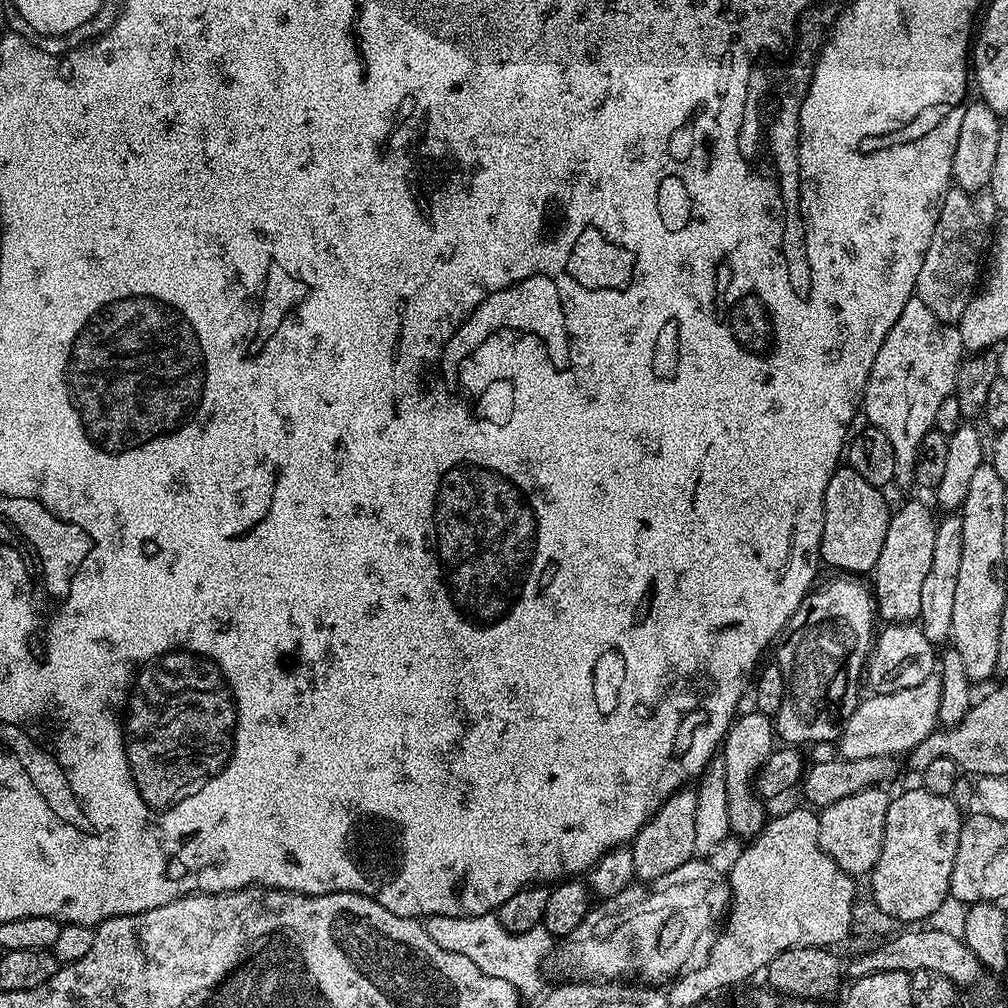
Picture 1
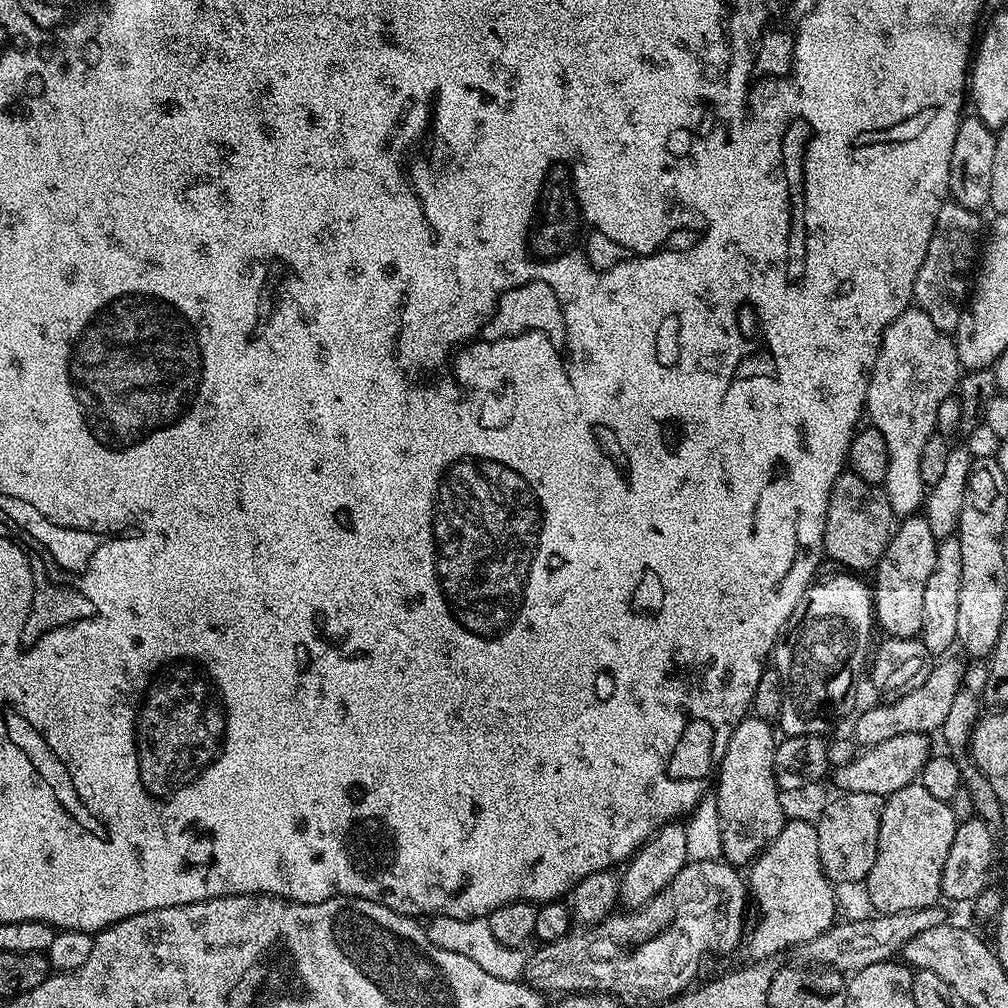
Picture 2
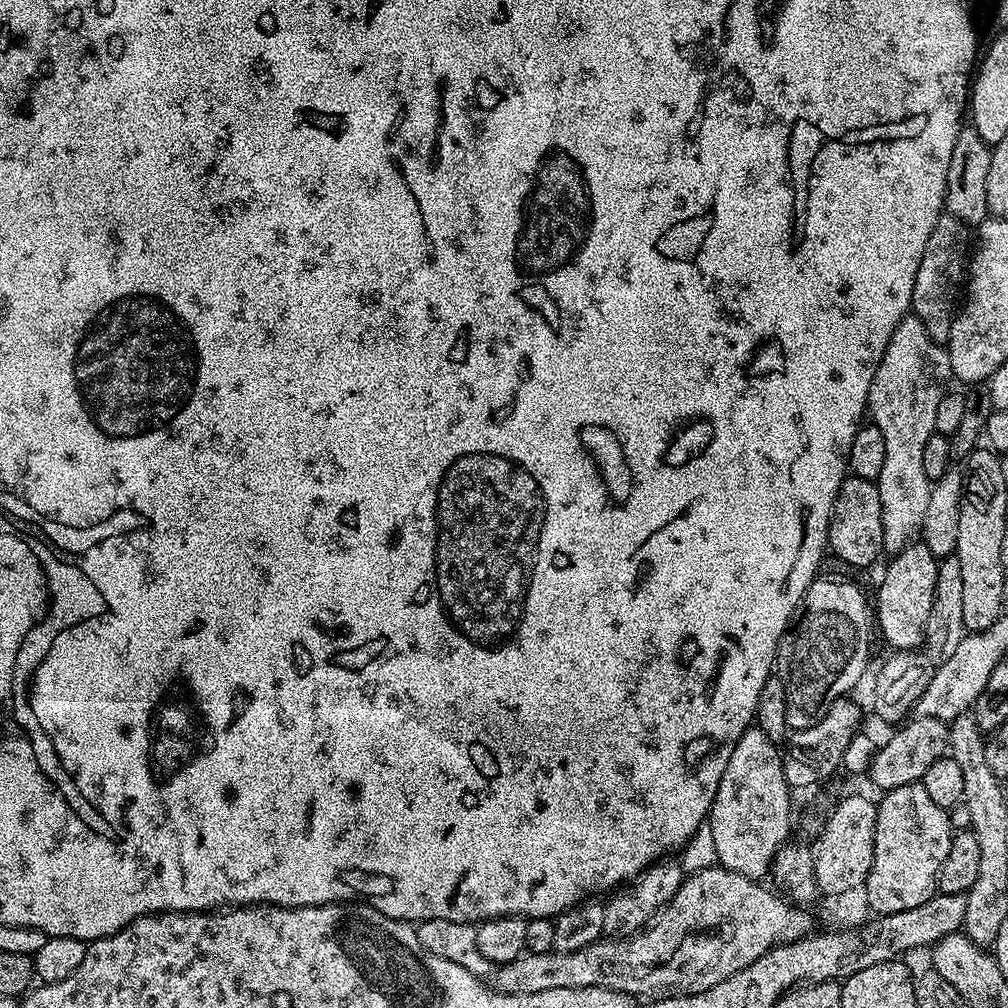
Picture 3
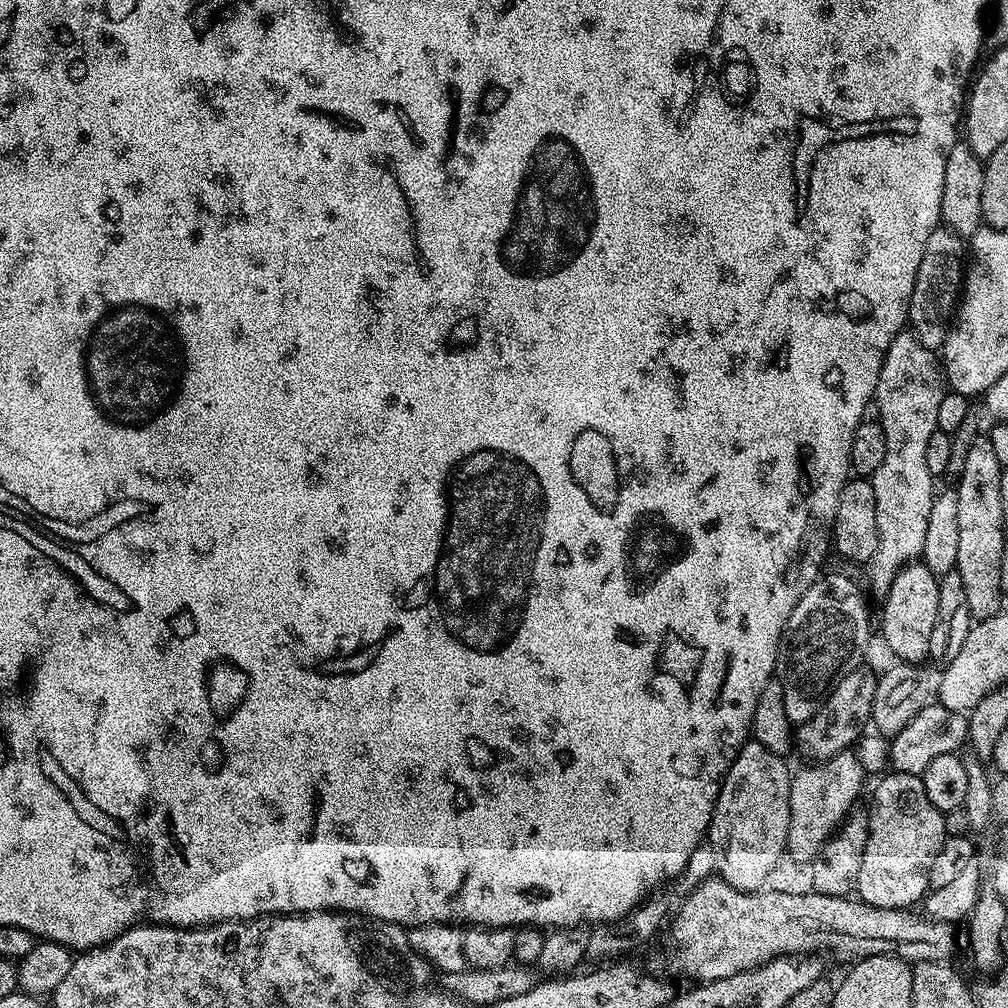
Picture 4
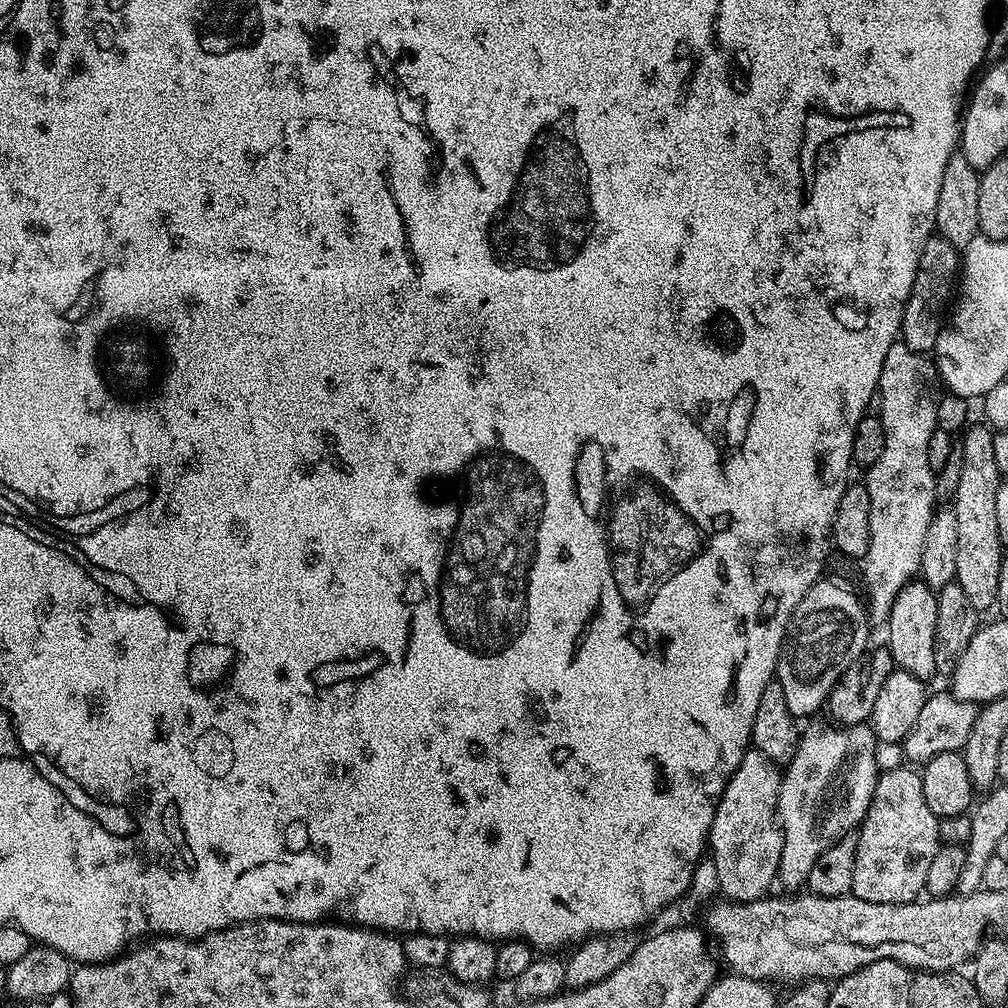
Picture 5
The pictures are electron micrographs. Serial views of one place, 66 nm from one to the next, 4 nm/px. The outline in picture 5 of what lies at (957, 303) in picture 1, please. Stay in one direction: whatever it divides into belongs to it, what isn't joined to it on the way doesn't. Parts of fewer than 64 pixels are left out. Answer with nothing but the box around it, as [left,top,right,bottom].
[899,234,961,354]

